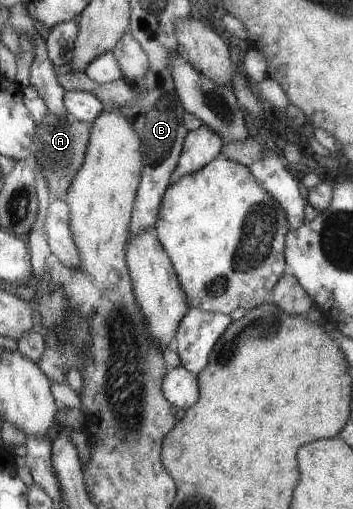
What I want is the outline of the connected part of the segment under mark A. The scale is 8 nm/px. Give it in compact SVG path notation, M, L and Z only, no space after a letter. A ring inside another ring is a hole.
M46 112L42 122L36 124L34 130L33 144L30 148L37 164L40 165L47 186L51 188L48 194L50 198L62 199L82 163L89 140L89 125L75 120L68 114L66 117L54 117Z

